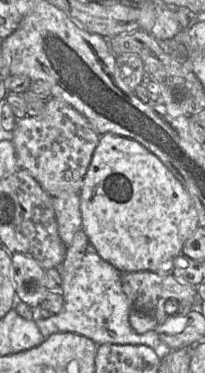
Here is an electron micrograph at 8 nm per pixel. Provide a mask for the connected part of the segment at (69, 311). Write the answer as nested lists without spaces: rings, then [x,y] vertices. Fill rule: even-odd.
[[[86,253],[80,267],[62,278],[64,307],[58,314],[48,319],[36,319],[35,323],[46,339],[54,333],[72,332],[83,335],[98,346],[103,344],[158,343],[155,330],[143,334],[136,333],[130,323],[129,315],[133,310],[122,288],[122,272],[103,260],[99,254]]]

